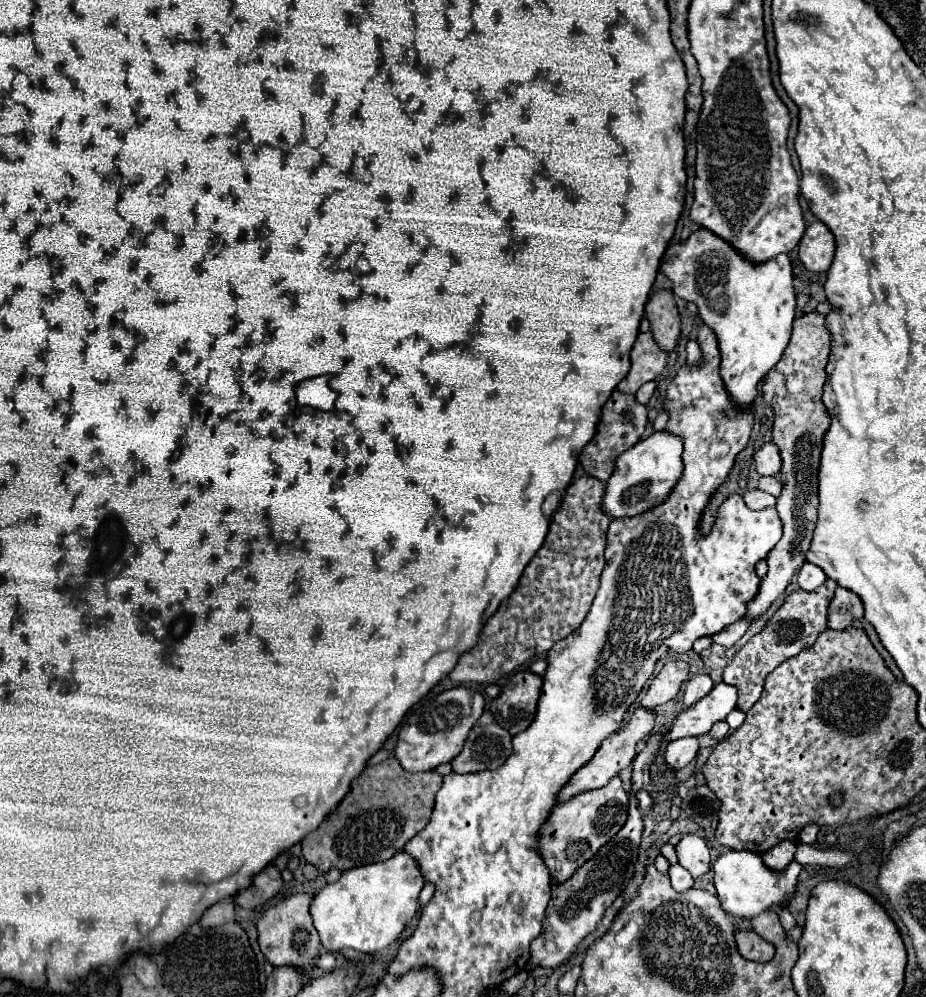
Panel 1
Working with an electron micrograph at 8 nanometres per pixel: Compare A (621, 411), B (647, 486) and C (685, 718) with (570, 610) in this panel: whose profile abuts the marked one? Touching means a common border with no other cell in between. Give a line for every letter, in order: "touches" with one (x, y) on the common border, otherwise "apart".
A: touches (596, 478)
B: touches (602, 503)
C: apart

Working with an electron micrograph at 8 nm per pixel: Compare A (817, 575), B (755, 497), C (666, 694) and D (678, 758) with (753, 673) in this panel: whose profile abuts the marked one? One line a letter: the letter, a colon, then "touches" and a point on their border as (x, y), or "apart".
A: touches (814, 589)
B: apart
C: apart
D: apart

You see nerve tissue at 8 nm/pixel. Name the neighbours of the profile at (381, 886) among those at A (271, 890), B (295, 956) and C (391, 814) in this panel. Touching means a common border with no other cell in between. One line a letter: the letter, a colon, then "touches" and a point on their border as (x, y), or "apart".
A: apart
B: touches (313, 924)
C: touches (373, 863)

